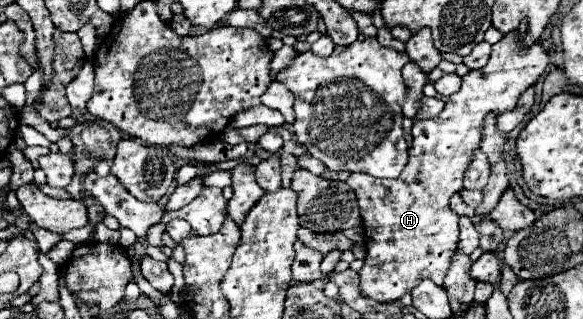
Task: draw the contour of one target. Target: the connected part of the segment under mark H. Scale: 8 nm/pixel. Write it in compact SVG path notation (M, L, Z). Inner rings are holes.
M521 21L519 29L515 33L507 33L499 43L493 45L491 57L483 69L473 69L463 77L461 89L449 97L445 103L445 109L439 113L437 119L423 119L415 121L411 135L413 135L413 149L409 151L409 161L403 169L403 173L397 179L375 179L367 173L351 173L347 183L353 187L361 217L363 217L363 241L365 241L365 265L359 271L361 277L361 293L367 295L373 301L397 301L405 293L409 293L419 281L431 279L435 285L443 285L451 253L457 247L459 239L459 215L451 213L449 197L463 189L463 173L467 171L467 165L475 151L479 149L481 133L483 133L483 119L489 111L503 113L517 105L519 95L533 85L541 73L545 71L549 63L549 53L543 49L543 45L537 41L531 47L523 47L523 33L527 31L527 21Z

